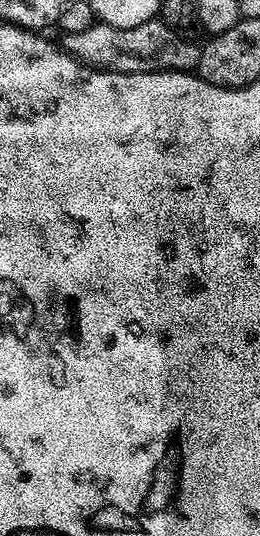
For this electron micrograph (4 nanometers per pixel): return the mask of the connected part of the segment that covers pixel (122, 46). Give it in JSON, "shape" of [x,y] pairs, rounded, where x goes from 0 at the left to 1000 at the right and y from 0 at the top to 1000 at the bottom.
{"shape":[[[619,35],[542,43],[531,50],[419,50],[419,43],[369,39],[358,50],[338,50],[331,58],[254,63],[238,71],[235,82],[258,97],[285,101],[304,114],[350,123],[358,129],[396,129],[415,136],[727,136],[762,131],[773,110],[773,90],[762,82],[719,71],[692,56],[669,54],[662,47],[642,47]]]}

